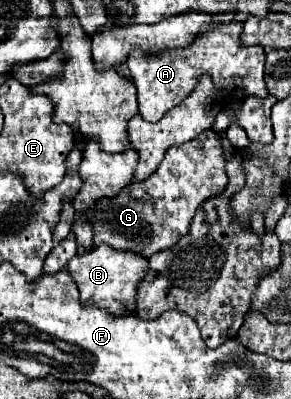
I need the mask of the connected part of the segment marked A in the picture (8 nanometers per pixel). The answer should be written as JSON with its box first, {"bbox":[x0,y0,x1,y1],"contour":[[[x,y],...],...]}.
{"bbox":[126,22,268,122],"contour":[[[242,22],[210,24],[206,32],[198,34],[198,38],[194,38],[194,42],[190,42],[184,48],[168,48],[160,52],[144,52],[140,48],[134,48],[126,62],[138,90],[140,116],[148,122],[158,122],[170,108],[178,106],[190,94],[196,78],[202,72],[208,72],[218,88],[240,88],[246,96],[266,96],[268,90],[264,84],[264,48],[242,48],[238,44],[242,26]]]}

